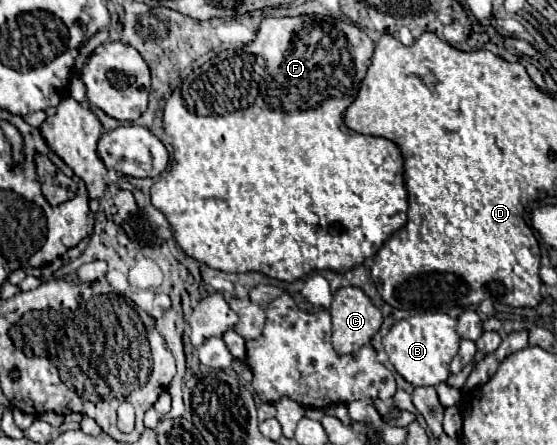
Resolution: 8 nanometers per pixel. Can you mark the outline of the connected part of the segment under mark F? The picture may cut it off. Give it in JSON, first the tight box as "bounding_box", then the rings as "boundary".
{"bounding_box":[151,16,407,282],"boundary":[[[295,16],[295,18],[265,18],[257,32],[257,38],[239,48],[225,50],[211,58],[201,68],[193,70],[177,90],[173,90],[171,98],[163,110],[163,128],[173,144],[173,162],[169,172],[151,186],[151,202],[157,210],[165,214],[169,224],[175,230],[175,238],[187,256],[207,264],[209,268],[221,272],[263,272],[265,276],[279,278],[285,282],[295,282],[307,276],[313,270],[333,270],[347,272],[367,258],[373,258],[379,248],[391,238],[393,232],[407,224],[407,188],[403,178],[403,156],[395,142],[387,138],[365,136],[353,132],[345,126],[343,114],[347,106],[359,94],[363,76],[371,64],[373,40],[365,34],[365,30],[355,24],[331,18],[331,16]]]}

